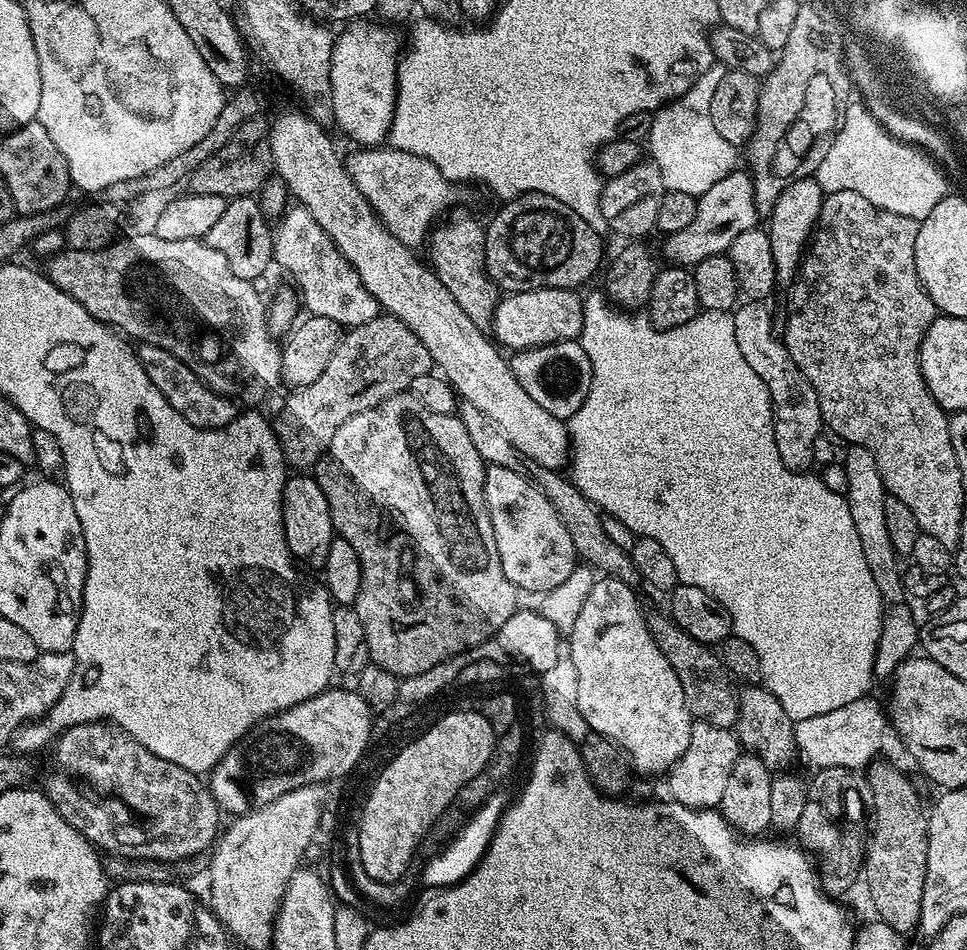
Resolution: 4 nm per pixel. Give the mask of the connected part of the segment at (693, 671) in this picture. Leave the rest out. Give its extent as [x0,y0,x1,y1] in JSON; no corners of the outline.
[647,615,740,728]

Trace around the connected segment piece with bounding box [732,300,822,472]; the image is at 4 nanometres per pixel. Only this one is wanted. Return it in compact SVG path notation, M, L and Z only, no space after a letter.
M758 300L741 303L732 312L734 338L738 338L738 350L742 350L742 358L750 362L754 374L758 374L758 378L762 378L768 388L772 399L774 442L778 442L778 454L782 454L782 462L786 462L790 470L803 472L813 467L814 440L822 432L818 394L802 370L798 370L783 339L777 333L776 336L772 333L772 312L768 306Z

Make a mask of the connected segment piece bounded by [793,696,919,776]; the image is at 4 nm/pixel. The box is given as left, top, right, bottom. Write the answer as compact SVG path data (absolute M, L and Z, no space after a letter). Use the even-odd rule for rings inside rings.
M867 696L828 714L795 721L795 742L801 757L806 757L815 769L842 767L860 770L881 754L903 773L915 775L919 771L917 759L906 748L900 736L893 732L885 707L883 710L881 704L873 698Z

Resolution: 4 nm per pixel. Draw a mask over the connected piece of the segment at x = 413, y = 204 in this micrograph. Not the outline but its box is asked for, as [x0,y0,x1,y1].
[346,146,457,249]

